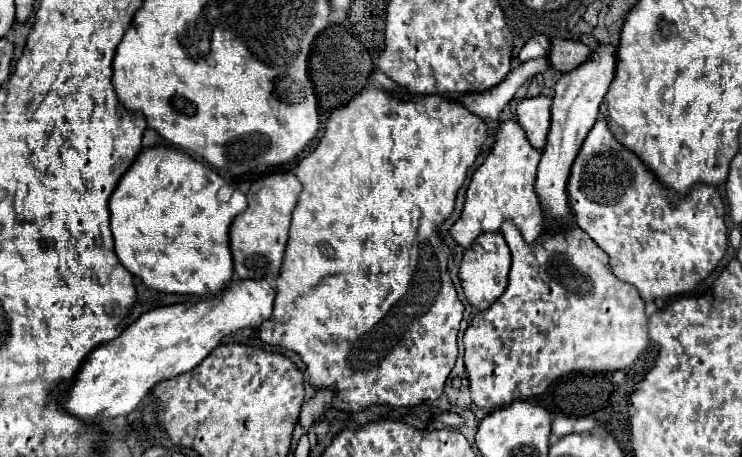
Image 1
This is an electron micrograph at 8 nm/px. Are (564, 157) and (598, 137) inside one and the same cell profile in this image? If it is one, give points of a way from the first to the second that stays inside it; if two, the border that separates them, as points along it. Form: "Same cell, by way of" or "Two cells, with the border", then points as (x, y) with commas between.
Two cells, with the border (576, 225), (573, 207), (570, 205), (569, 198), (570, 173), (590, 129), (596, 124), (600, 115)

